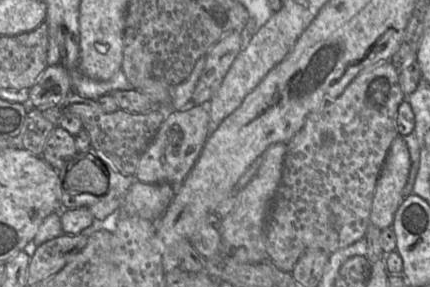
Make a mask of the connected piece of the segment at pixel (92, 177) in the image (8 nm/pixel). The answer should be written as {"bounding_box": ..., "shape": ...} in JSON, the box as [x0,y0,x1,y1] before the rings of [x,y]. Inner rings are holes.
{"bounding_box":[65,160,108,196],"shape":[[[90,160],[76,164],[67,173],[65,180],[71,194],[90,193],[101,196],[108,189],[108,177]]]}

